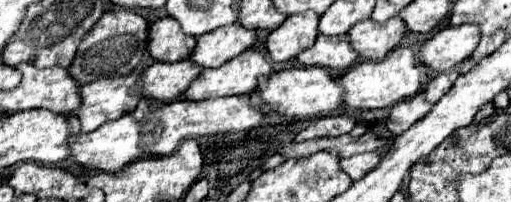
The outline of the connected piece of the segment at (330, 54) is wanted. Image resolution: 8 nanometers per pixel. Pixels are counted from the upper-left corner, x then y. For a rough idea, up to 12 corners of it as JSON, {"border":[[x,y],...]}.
{"border":[[318,35],[298,55],[306,67],[352,67],[358,53],[344,35]]}

